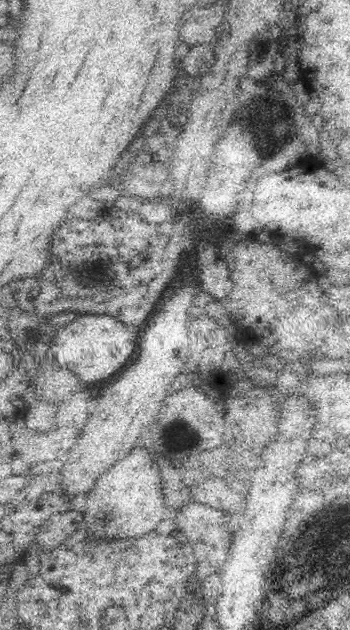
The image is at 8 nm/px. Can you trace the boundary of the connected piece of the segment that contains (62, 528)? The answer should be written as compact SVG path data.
M79 509L50 515L35 532L38 549L50 551L58 547L80 527L80 522L82 522L82 510Z

